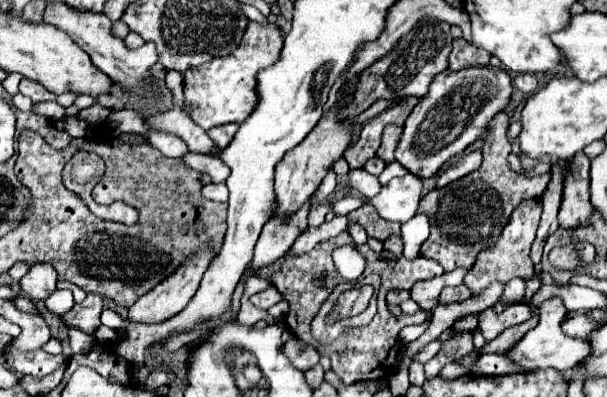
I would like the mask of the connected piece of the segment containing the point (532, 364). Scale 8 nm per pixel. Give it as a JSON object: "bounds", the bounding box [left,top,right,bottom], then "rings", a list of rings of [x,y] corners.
{"bounds":[507,297,591,371],"rings":[[[553,297],[545,303],[539,305],[539,325],[535,329],[531,329],[521,341],[517,341],[509,351],[507,357],[511,357],[511,361],[515,361],[515,365],[519,365],[519,369],[523,371],[531,371],[531,369],[545,369],[545,367],[553,367],[559,371],[567,371],[571,369],[575,363],[583,361],[587,355],[591,355],[591,345],[583,339],[573,339],[567,337],[561,331],[561,321],[565,319],[567,309],[563,305],[563,301],[559,297]]]}

